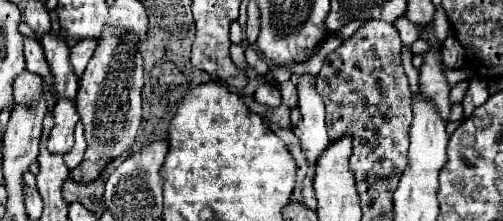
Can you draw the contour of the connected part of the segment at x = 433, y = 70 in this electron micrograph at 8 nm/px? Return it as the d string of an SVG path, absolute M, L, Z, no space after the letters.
M427 52L425 54L425 62L419 70L419 88L421 92L425 92L425 96L429 96L437 106L439 106L439 112L441 116L445 116L445 120L449 118L449 108L451 108L451 102L449 102L449 84L439 68L439 60L433 52Z

